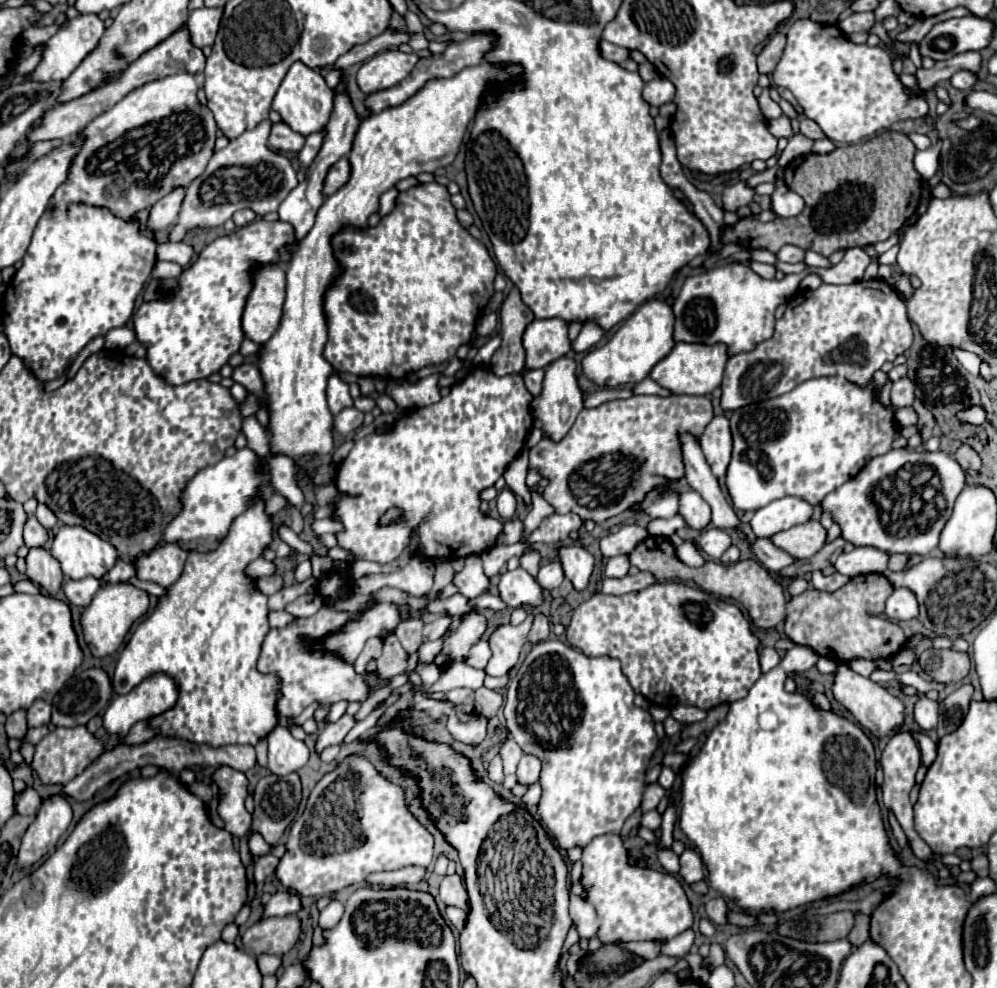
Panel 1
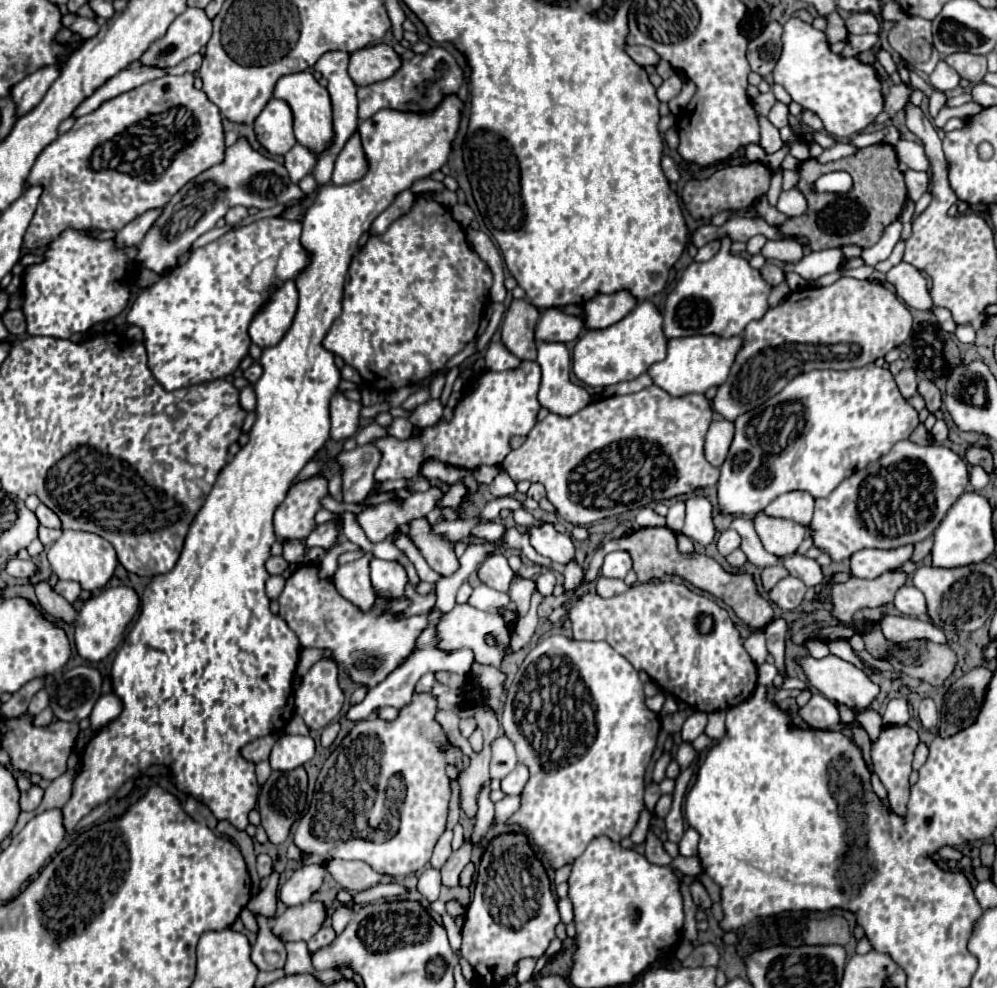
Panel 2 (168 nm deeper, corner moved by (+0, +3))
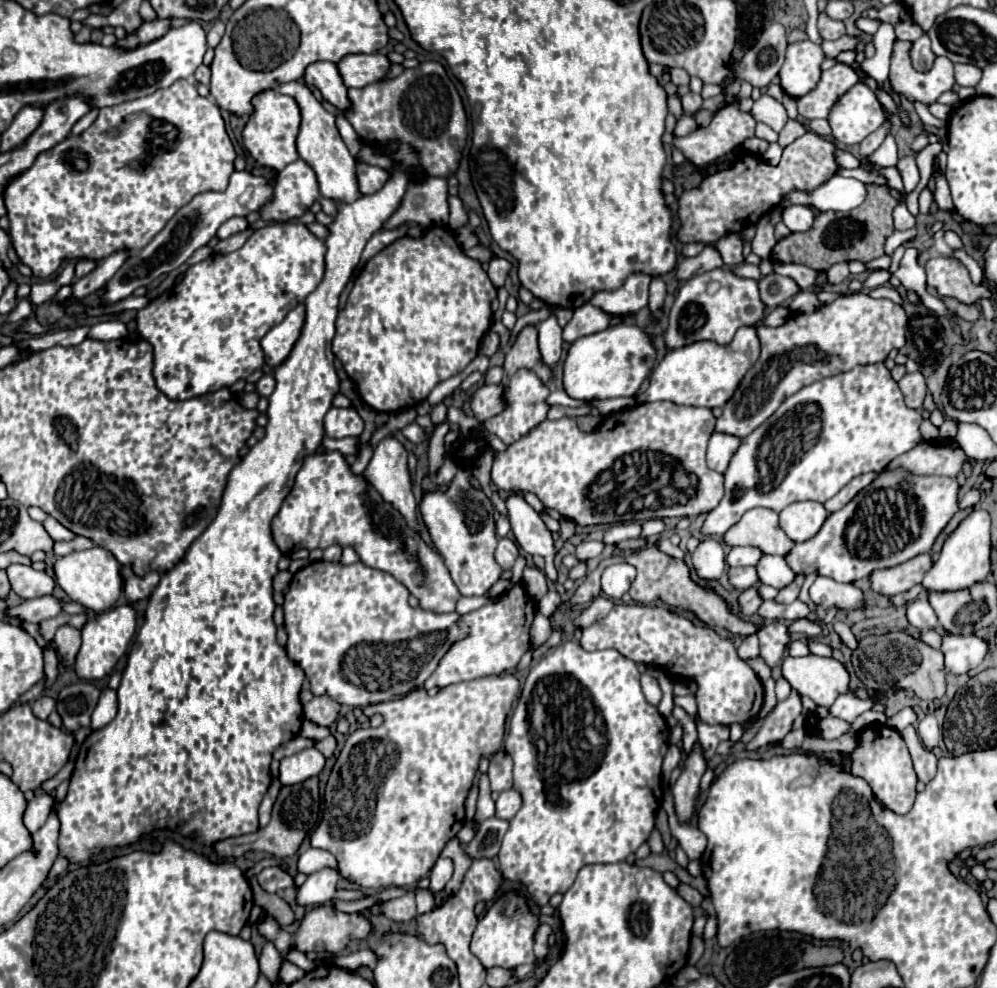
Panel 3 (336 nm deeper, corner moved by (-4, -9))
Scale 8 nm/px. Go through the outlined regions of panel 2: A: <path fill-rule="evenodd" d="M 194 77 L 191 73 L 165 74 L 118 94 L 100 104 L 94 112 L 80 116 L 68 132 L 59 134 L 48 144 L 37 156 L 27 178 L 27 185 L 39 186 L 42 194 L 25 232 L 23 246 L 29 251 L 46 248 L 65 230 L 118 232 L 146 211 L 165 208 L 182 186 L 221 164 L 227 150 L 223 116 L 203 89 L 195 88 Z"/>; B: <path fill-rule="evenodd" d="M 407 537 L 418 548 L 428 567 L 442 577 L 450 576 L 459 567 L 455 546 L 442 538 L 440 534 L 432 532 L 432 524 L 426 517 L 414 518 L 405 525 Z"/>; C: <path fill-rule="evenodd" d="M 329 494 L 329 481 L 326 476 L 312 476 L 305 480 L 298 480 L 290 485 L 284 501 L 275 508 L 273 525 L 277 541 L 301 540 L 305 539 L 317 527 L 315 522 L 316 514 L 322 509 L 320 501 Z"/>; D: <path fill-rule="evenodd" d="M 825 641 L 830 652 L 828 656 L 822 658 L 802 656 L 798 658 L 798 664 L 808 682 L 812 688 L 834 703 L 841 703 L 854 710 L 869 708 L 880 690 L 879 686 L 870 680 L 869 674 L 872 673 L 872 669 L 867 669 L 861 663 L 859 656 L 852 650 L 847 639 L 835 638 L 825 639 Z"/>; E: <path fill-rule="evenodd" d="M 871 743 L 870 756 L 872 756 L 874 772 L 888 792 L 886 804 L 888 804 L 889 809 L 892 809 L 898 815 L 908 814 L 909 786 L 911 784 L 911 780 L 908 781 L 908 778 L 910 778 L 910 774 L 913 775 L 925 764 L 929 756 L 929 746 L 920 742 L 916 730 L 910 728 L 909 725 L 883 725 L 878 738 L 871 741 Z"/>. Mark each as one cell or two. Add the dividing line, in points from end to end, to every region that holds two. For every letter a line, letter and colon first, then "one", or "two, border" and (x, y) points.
A: one
B: one
C: one
D: two, border (830, 654), (832, 653), (853, 663), (868, 674)
E: two, border (919, 741), (913, 750), (911, 762), (914, 772)

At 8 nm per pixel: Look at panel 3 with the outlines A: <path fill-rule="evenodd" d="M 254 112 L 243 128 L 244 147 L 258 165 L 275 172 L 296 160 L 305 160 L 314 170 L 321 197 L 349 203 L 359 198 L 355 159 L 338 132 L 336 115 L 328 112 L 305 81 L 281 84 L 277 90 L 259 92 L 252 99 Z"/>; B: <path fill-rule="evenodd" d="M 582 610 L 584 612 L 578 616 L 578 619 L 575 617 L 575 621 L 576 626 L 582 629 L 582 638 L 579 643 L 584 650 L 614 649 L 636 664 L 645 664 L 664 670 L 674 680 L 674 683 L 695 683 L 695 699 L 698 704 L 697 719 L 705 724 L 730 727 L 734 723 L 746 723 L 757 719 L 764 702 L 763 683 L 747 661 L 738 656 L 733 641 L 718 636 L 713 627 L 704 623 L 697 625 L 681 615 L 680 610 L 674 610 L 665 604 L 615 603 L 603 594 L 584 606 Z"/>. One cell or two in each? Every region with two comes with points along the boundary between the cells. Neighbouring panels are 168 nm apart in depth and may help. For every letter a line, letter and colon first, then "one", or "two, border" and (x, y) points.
A: two, border (275, 90), (289, 95), (299, 108), (300, 122), (295, 139), (299, 158)
B: two, border (615, 603), (605, 616), (582, 629)

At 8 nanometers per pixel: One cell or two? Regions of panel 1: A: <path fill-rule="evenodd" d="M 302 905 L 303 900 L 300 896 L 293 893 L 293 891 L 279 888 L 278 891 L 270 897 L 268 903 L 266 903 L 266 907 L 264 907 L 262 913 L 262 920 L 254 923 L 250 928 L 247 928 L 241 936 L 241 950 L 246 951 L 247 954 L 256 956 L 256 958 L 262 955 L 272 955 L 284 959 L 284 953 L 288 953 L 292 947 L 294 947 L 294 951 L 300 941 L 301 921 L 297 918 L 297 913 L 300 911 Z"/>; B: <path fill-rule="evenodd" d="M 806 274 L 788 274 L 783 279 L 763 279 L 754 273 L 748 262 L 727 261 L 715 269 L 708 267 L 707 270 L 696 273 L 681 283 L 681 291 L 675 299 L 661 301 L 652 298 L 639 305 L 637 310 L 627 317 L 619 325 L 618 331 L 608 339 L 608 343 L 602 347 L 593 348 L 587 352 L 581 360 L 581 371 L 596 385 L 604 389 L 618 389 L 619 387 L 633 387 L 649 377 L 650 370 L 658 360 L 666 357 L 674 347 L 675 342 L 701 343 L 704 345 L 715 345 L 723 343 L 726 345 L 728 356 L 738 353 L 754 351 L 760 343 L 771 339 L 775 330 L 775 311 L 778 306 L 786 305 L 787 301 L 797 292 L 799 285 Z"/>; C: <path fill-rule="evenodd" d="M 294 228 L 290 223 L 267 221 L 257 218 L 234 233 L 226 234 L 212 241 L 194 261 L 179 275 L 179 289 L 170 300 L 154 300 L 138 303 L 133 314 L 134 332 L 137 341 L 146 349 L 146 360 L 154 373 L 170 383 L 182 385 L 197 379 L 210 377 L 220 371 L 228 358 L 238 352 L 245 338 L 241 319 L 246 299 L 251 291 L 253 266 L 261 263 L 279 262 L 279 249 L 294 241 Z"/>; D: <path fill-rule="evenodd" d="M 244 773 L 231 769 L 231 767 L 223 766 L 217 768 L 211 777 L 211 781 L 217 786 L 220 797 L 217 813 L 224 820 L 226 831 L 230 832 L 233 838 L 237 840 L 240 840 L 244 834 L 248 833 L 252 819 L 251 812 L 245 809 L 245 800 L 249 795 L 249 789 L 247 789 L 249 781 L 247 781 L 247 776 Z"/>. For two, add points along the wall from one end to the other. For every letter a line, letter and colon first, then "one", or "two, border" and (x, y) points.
A: two, border (296, 916), (287, 914), (285, 916), (269, 916), (262, 919)
B: two, border (671, 302), (674, 316), (673, 338), (675, 341)
C: one
D: one

